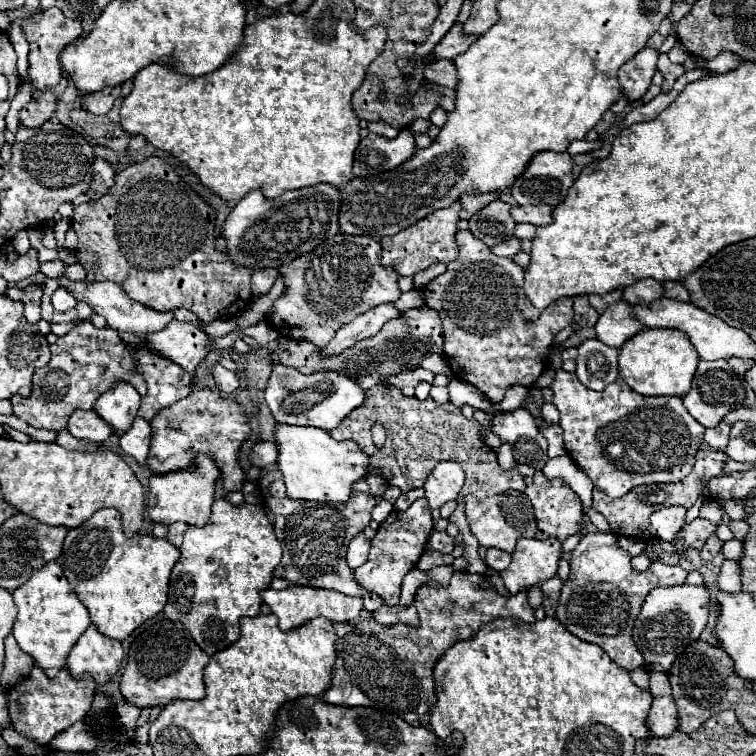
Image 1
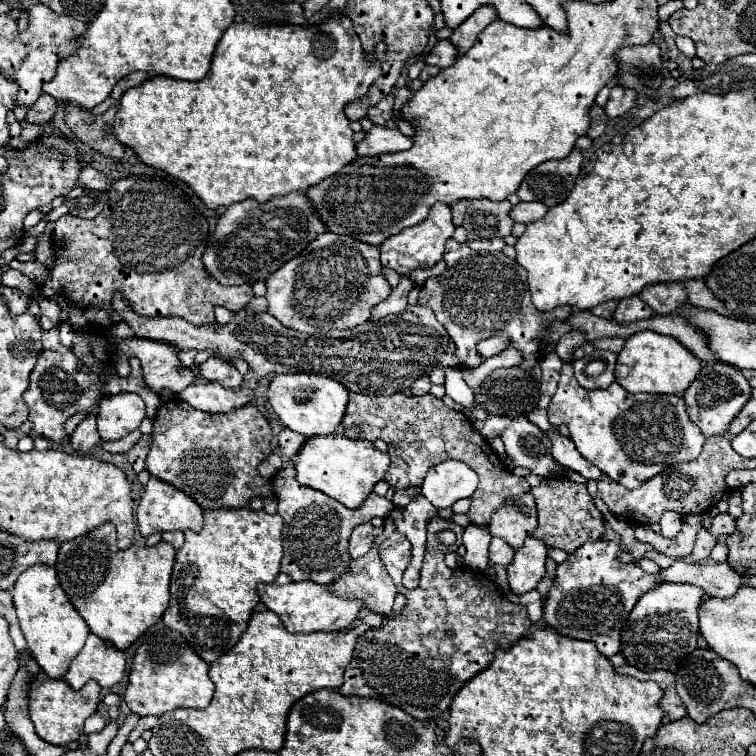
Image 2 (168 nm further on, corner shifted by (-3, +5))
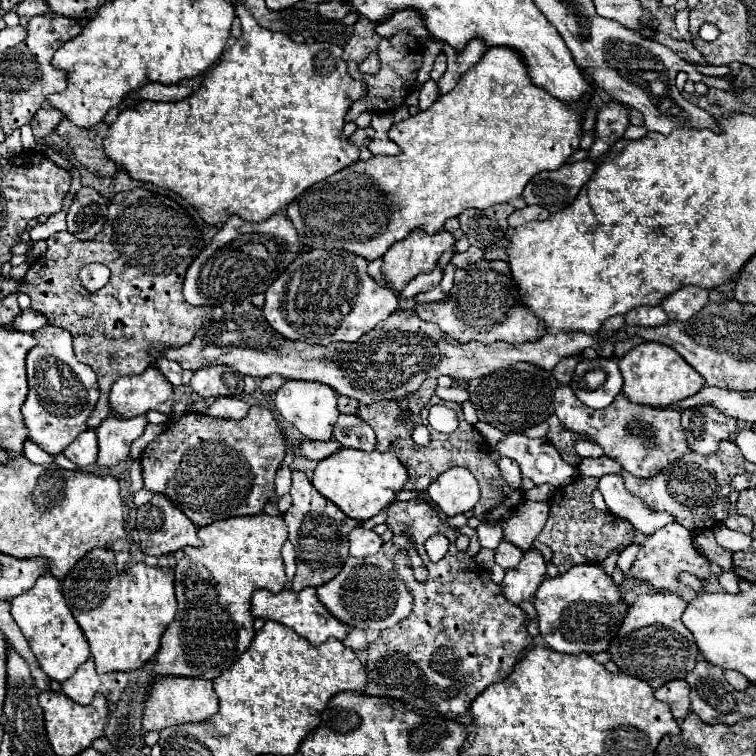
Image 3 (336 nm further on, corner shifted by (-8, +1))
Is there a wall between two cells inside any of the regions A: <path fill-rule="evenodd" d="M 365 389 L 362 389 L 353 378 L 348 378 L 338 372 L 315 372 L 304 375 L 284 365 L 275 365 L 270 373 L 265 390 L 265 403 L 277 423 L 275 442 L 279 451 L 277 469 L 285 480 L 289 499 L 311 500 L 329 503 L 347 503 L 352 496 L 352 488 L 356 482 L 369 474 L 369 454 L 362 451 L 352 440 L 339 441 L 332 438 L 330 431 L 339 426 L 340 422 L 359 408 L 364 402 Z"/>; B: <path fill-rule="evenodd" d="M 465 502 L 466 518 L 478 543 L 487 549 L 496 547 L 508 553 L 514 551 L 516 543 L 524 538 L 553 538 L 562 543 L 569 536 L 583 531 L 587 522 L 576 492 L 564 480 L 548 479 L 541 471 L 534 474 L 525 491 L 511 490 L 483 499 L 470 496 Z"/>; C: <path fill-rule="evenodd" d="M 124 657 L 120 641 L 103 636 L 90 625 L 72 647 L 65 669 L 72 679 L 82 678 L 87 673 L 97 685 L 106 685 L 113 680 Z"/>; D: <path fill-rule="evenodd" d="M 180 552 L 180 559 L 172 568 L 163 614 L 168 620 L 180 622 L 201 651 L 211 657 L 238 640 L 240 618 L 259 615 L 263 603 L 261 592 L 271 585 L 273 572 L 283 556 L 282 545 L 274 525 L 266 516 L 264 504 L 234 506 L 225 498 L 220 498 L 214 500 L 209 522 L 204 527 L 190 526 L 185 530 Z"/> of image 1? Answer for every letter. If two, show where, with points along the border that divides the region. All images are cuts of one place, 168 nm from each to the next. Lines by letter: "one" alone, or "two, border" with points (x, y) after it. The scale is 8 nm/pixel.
A: two, border (277, 425), (315, 426), (328, 432)
B: two, border (525, 491), (525, 495), (533, 510), (536, 526), (535, 536)
C: one
D: one

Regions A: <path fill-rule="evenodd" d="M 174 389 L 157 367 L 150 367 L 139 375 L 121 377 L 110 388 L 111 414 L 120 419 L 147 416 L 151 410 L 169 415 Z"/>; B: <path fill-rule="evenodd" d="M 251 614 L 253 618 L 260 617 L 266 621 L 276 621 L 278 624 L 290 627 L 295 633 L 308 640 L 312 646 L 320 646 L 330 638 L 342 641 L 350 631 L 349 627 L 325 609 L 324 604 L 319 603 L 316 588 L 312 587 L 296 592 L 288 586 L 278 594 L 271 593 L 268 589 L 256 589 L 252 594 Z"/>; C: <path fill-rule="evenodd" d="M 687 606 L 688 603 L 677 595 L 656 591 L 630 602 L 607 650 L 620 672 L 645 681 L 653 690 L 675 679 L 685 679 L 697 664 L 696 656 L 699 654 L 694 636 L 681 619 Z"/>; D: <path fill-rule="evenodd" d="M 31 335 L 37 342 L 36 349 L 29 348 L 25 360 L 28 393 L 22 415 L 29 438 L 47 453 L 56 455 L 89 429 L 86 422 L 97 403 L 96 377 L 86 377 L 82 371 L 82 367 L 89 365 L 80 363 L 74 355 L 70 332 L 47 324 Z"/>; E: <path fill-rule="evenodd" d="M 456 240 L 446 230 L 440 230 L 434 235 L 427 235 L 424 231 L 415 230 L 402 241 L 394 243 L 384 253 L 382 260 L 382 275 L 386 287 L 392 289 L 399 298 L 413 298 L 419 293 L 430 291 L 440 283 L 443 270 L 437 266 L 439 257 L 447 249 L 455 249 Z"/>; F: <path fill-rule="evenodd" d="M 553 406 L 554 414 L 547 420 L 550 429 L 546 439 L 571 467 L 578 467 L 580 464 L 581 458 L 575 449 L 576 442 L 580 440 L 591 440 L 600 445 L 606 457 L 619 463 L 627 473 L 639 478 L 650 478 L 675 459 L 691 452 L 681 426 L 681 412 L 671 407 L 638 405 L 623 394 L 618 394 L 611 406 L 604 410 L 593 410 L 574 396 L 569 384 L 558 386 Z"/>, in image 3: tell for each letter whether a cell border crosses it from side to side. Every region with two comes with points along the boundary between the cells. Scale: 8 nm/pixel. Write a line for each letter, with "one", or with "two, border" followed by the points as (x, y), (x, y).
A: one
B: one
C: one
D: one
E: two, border (437, 266), (412, 278), (399, 292), (399, 295)
F: two, border (554, 413), (566, 427), (583, 433), (589, 439)

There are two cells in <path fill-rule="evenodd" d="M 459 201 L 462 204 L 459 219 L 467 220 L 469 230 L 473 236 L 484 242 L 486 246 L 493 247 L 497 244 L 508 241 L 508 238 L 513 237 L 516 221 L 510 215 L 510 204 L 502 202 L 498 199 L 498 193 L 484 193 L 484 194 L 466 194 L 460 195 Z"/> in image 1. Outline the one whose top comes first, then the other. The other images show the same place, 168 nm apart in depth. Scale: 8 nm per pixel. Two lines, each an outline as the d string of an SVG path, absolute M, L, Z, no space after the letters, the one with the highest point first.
M484 193L484 194L466 194L460 195L459 201L462 204L459 219L469 220L473 214L479 212L484 206L498 199L498 193Z
M501 199L493 200L493 202L484 206L484 208L467 220L470 226L467 230L488 247L497 246L497 244L508 241L508 238L513 237L512 233L514 233L514 228L517 224L510 215L511 207L510 204L502 202Z

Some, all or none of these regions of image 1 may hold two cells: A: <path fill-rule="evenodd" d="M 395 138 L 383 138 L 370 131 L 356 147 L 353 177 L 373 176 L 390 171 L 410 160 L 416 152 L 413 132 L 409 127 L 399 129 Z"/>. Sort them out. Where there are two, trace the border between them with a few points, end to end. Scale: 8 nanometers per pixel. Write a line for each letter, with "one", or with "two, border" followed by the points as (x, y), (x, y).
A: one

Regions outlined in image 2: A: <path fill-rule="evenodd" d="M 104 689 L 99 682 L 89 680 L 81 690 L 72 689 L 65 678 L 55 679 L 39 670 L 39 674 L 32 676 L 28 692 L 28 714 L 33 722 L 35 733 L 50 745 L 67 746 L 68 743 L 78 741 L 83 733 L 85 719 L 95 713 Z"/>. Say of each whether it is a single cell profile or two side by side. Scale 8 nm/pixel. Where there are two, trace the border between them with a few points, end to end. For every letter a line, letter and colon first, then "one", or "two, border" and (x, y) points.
A: one

